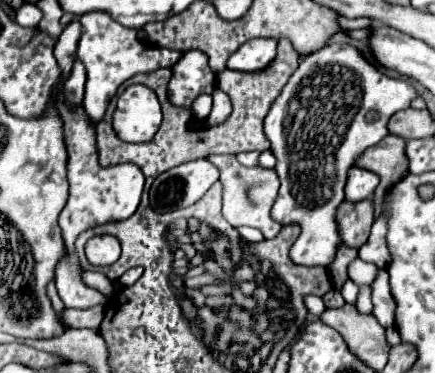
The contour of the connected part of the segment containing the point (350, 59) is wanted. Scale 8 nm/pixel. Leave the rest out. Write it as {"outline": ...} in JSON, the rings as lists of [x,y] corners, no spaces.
{"outline":[[[328,44],[314,54],[302,56],[298,68],[288,78],[264,120],[264,134],[272,144],[270,150],[278,158],[274,170],[280,176],[280,192],[270,214],[278,224],[298,222],[302,226],[298,240],[290,248],[290,260],[294,264],[328,268],[334,262],[338,248],[344,244],[336,224],[336,210],[344,202],[348,170],[356,166],[356,160],[366,148],[376,146],[390,134],[390,118],[398,110],[408,110],[414,98],[418,98],[418,90],[412,84],[382,74],[362,56],[358,48],[350,44]]]}

